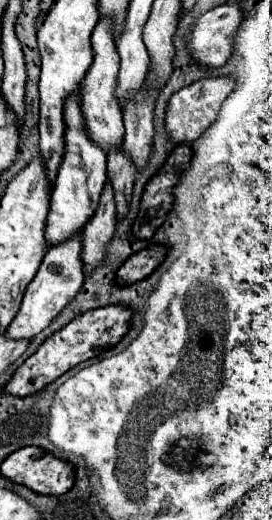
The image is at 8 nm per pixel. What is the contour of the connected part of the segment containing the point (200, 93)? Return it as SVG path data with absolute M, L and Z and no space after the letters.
M206 78L206 80L198 80L182 90L178 90L166 108L166 130L168 130L168 138L172 144L184 144L184 142L192 142L196 138L200 138L204 134L204 130L216 120L218 110L224 102L224 98L232 92L234 84L230 78Z

